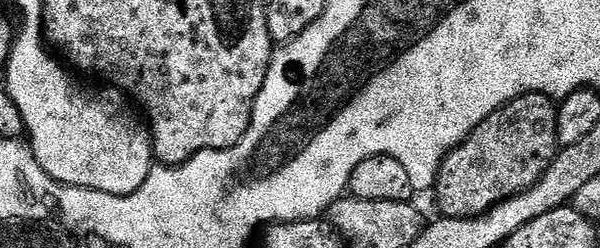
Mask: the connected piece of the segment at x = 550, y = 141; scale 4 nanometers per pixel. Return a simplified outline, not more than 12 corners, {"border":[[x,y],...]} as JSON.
{"border":[[522,94],[447,153],[444,218],[533,188],[561,149],[556,103]]}

